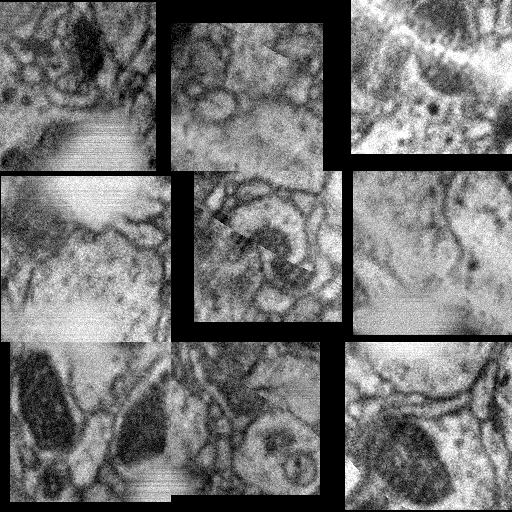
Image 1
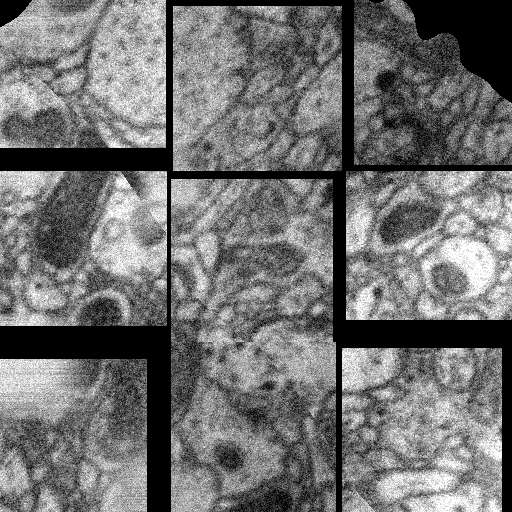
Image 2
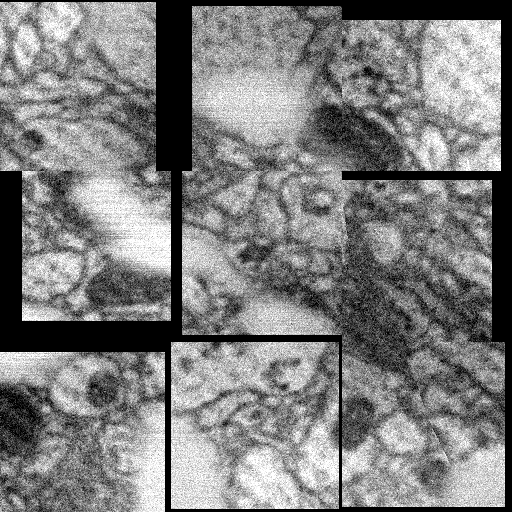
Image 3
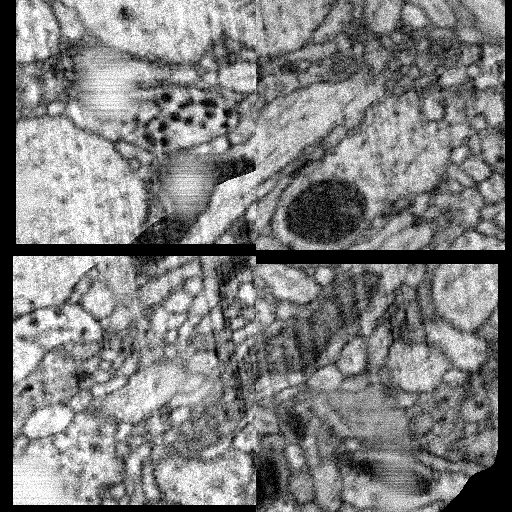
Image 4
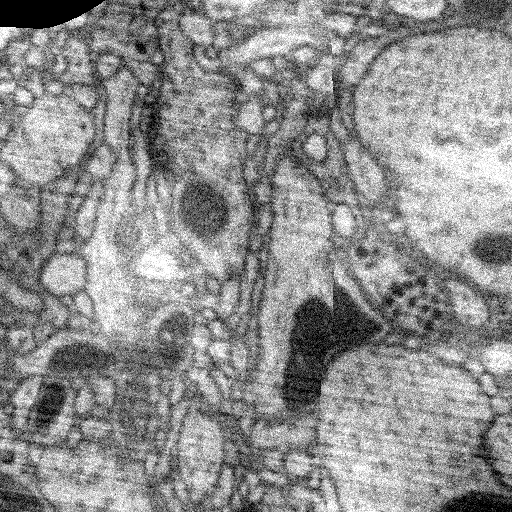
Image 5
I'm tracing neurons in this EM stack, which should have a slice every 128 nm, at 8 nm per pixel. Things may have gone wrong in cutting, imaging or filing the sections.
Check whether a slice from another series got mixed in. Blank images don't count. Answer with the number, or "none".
none

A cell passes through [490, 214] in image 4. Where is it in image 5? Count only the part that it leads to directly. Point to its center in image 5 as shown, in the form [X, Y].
[80, 62]

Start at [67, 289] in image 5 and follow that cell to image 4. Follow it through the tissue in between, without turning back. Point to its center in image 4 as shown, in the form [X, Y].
[353, 353]

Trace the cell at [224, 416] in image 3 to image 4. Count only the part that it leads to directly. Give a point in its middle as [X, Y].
[417, 367]

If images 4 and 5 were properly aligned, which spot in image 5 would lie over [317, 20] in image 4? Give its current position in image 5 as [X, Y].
[364, 94]

